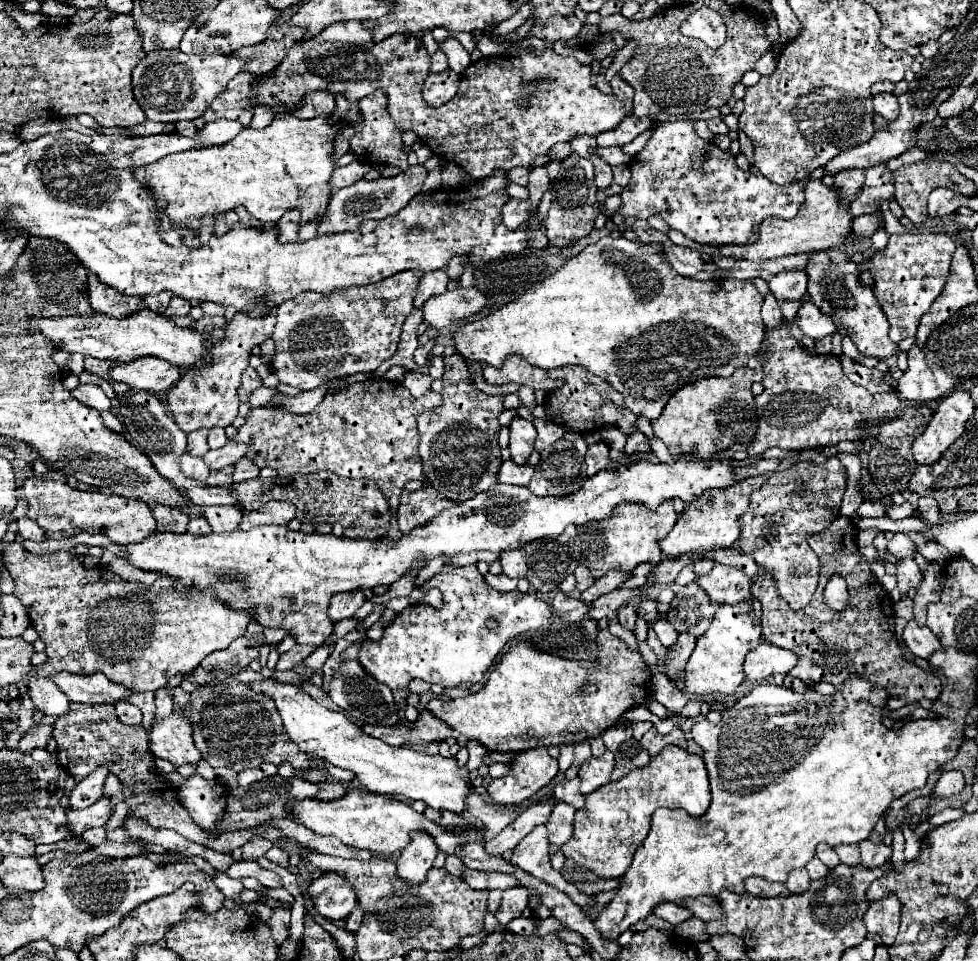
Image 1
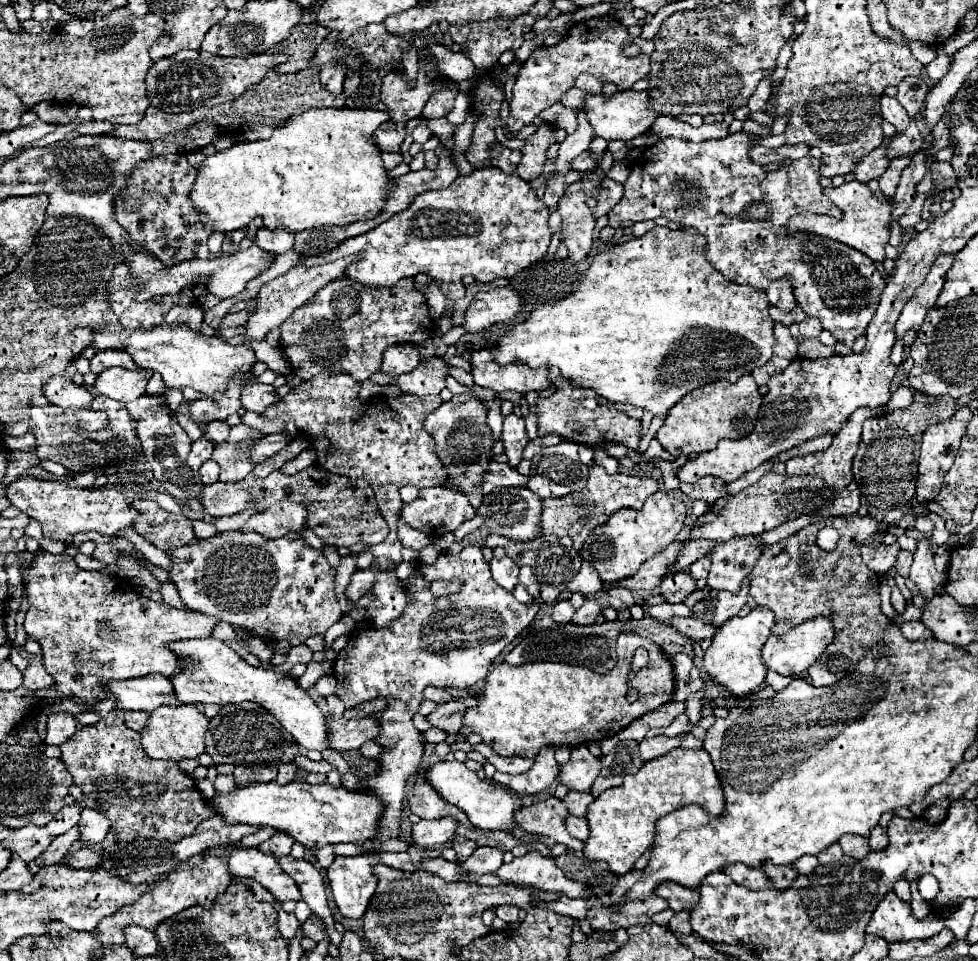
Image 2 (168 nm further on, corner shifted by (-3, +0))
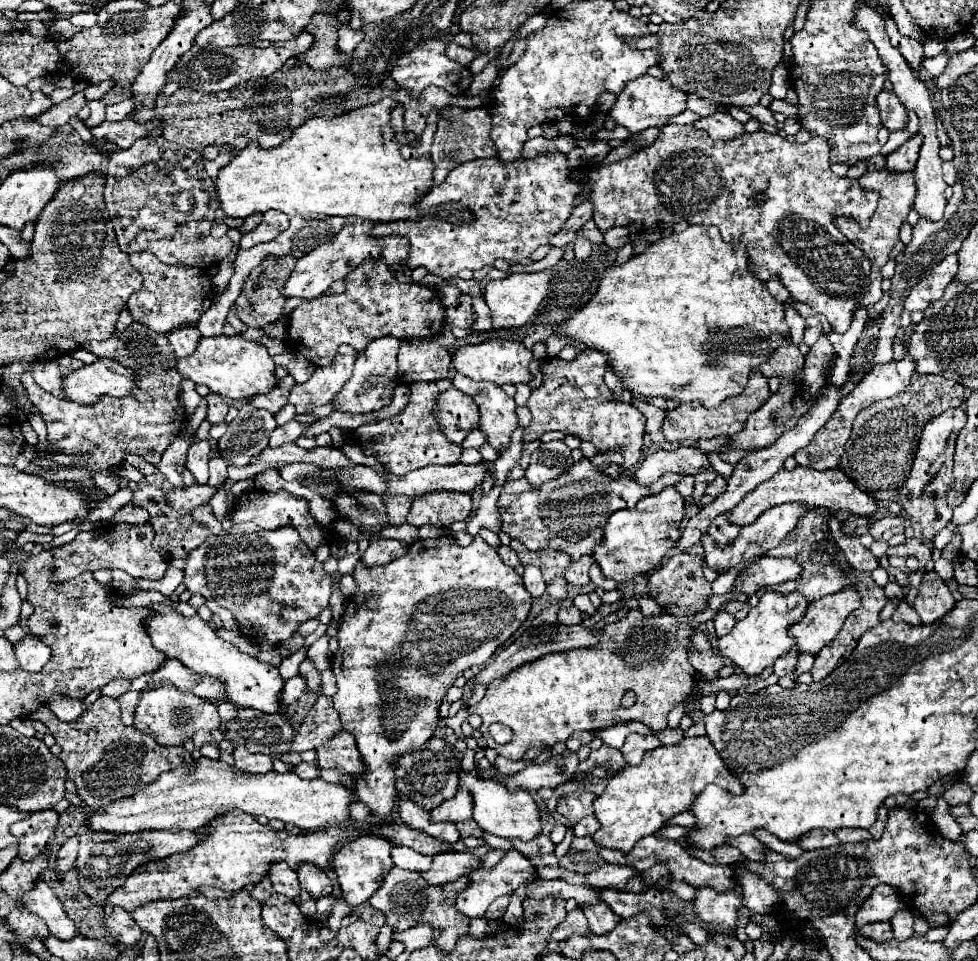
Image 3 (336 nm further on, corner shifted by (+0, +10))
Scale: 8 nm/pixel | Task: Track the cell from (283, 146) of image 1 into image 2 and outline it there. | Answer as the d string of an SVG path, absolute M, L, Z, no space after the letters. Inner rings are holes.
M312 108L312 110L306 110L304 114L298 114L296 118L292 118L292 122L288 122L288 126L280 126L280 130L274 130L272 132L272 138L270 140L264 140L264 142L240 142L228 150L222 150L222 152L216 152L212 156L208 156L204 160L204 166L198 168L198 176L196 176L196 184L192 188L192 202L194 206L202 212L200 214L200 220L212 228L212 230L220 230L220 232L230 232L230 230L236 230L236 228L246 228L248 222L256 216L262 218L264 226L268 230L286 230L286 232L300 232L300 230L306 230L306 228L316 228L316 226L334 226L334 224L352 224L352 222L358 222L358 220L372 220L376 218L382 210L384 210L384 204L386 204L386 198L388 198L388 192L396 186L396 180L388 176L388 170L380 158L380 148L372 142L372 134L374 130L388 122L390 120L390 114L388 112L382 112L382 110L350 110L350 108Z

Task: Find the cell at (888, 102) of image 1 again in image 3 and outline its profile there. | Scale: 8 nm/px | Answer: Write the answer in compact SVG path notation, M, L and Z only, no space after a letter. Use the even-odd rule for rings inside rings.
M883 90L877 94L877 106L881 112L881 124L889 130L899 130L905 128L907 124L907 110L901 106L897 96L889 90Z

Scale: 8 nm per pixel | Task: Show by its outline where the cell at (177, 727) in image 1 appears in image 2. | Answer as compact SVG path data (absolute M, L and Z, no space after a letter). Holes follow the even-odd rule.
M182 704L182 706L160 706L156 708L144 730L142 736L142 748L144 752L154 760L184 760L184 758L198 758L204 752L204 734L208 730L208 718L198 710L194 704Z

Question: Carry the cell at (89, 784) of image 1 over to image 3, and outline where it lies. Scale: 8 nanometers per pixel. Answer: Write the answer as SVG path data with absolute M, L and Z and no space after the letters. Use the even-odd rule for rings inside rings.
M53 808L33 812L25 820L15 822L11 826L11 834L17 838L19 858L23 860L35 858L47 846L47 840L57 828L57 822L59 822L59 812L55 812Z

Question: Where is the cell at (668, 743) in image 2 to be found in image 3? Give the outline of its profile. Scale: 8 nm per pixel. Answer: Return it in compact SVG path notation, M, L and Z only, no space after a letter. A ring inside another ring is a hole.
M629 734L625 744L623 744L623 748L621 748L621 752L623 752L627 764L639 764L643 754L647 750L657 748L657 746L661 746L661 740L657 736L653 736L653 734L647 734L647 736L643 736L643 734Z

